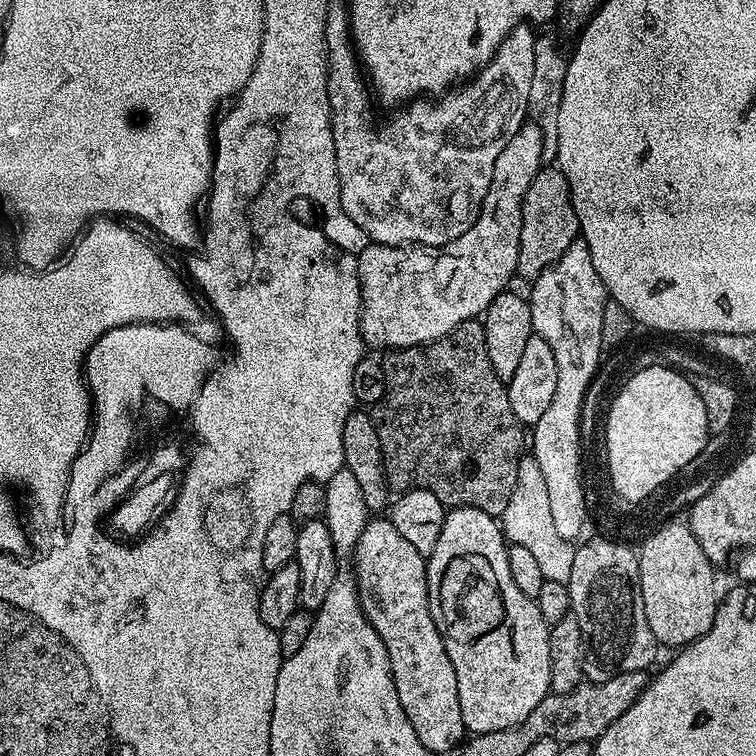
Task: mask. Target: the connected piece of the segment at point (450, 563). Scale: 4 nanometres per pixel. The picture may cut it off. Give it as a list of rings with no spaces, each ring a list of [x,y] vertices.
[[[453,508],[445,515],[442,522],[442,534],[438,534],[438,542],[434,542],[434,550],[426,557],[428,566],[428,601],[430,614],[438,626],[444,639],[446,654],[450,654],[450,666],[454,666],[454,678],[458,678],[458,702],[462,705],[462,722],[469,733],[497,732],[507,728],[516,728],[530,714],[534,714],[534,706],[542,702],[550,691],[550,634],[549,625],[542,618],[535,599],[522,590],[518,590],[514,578],[510,575],[510,562],[508,561],[508,544],[504,529],[498,523],[497,517],[486,514],[477,508]]]

